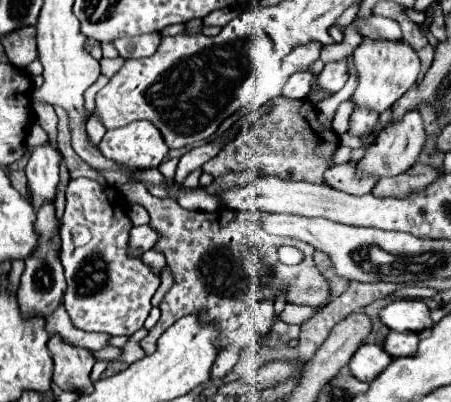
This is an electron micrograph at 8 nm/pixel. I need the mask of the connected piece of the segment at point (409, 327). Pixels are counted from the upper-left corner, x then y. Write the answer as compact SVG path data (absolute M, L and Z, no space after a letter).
M395 300L381 308L379 320L397 332L421 332L433 326L429 308L421 300Z

